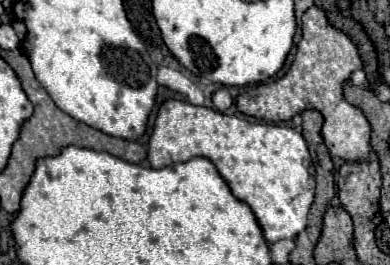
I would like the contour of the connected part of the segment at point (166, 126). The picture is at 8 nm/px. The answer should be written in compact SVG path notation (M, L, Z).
M184 100L162 102L148 140L146 158L150 166L164 168L196 156L212 160L232 194L250 206L266 242L296 238L306 228L316 182L310 152L295 129L284 123L249 122L226 116L214 108L194 106Z

